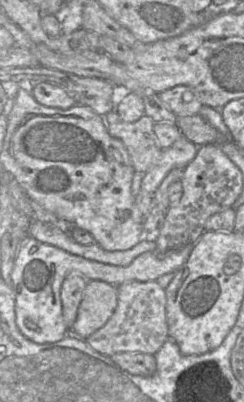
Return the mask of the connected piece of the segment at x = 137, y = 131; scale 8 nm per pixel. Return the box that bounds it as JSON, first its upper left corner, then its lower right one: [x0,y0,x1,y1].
[104,109,163,173]

